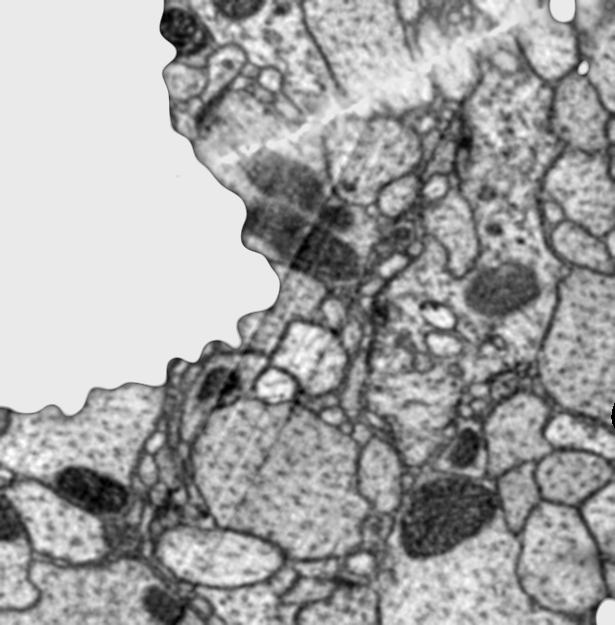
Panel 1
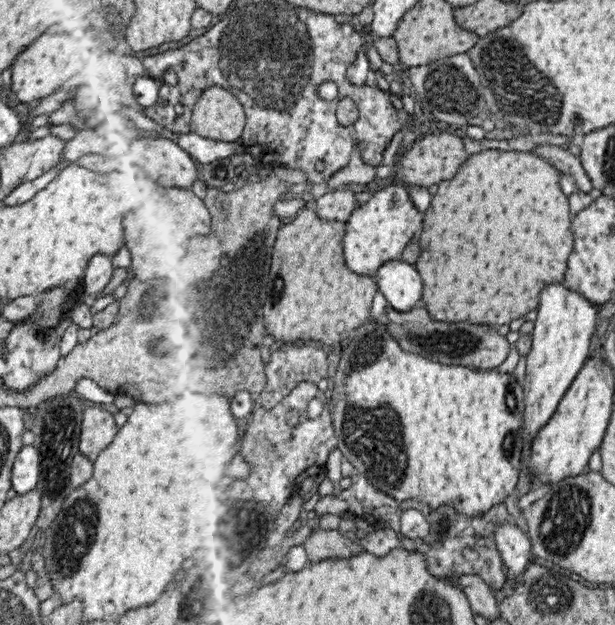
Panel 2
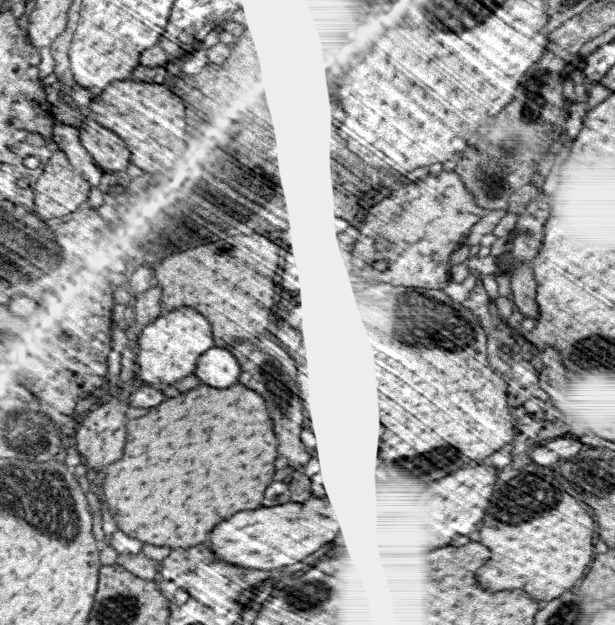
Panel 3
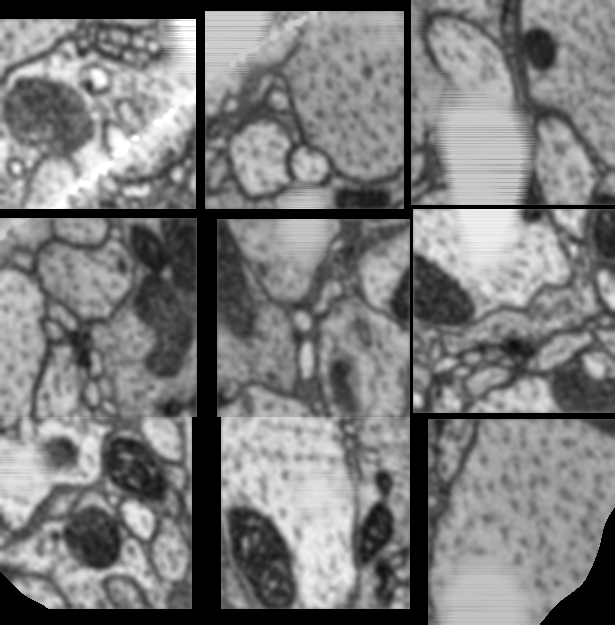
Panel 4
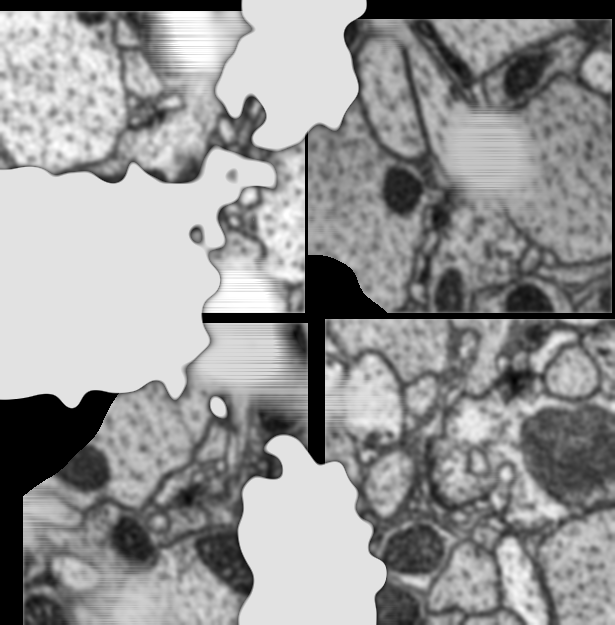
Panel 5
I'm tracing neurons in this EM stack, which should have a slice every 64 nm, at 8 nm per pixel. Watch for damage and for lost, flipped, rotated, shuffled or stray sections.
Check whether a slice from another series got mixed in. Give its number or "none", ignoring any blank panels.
none

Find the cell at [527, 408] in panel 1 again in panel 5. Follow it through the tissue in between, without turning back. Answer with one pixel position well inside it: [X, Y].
[469, 580]

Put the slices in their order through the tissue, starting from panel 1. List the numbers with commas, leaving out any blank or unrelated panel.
1, 4, 3, 2, 5

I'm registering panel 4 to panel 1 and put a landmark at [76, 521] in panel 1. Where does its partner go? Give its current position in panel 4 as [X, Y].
[552, 175]

